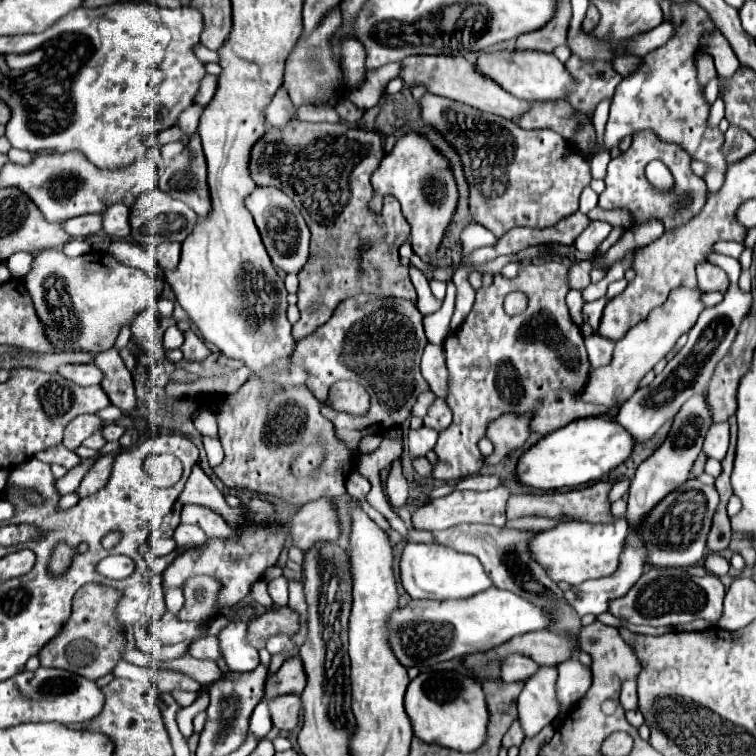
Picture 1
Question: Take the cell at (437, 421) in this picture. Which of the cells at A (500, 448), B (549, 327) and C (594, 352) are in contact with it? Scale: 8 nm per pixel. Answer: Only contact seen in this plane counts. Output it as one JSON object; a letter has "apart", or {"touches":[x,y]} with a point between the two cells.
{"A":"apart","B":{"touches":[452,415]},"C":"apart"}

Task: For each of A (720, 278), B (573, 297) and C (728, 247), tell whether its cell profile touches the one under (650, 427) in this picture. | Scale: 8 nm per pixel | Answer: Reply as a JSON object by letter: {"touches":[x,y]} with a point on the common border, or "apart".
{"A":{"touches":[725,272]},"B":"apart","C":{"touches":[726,255]}}

